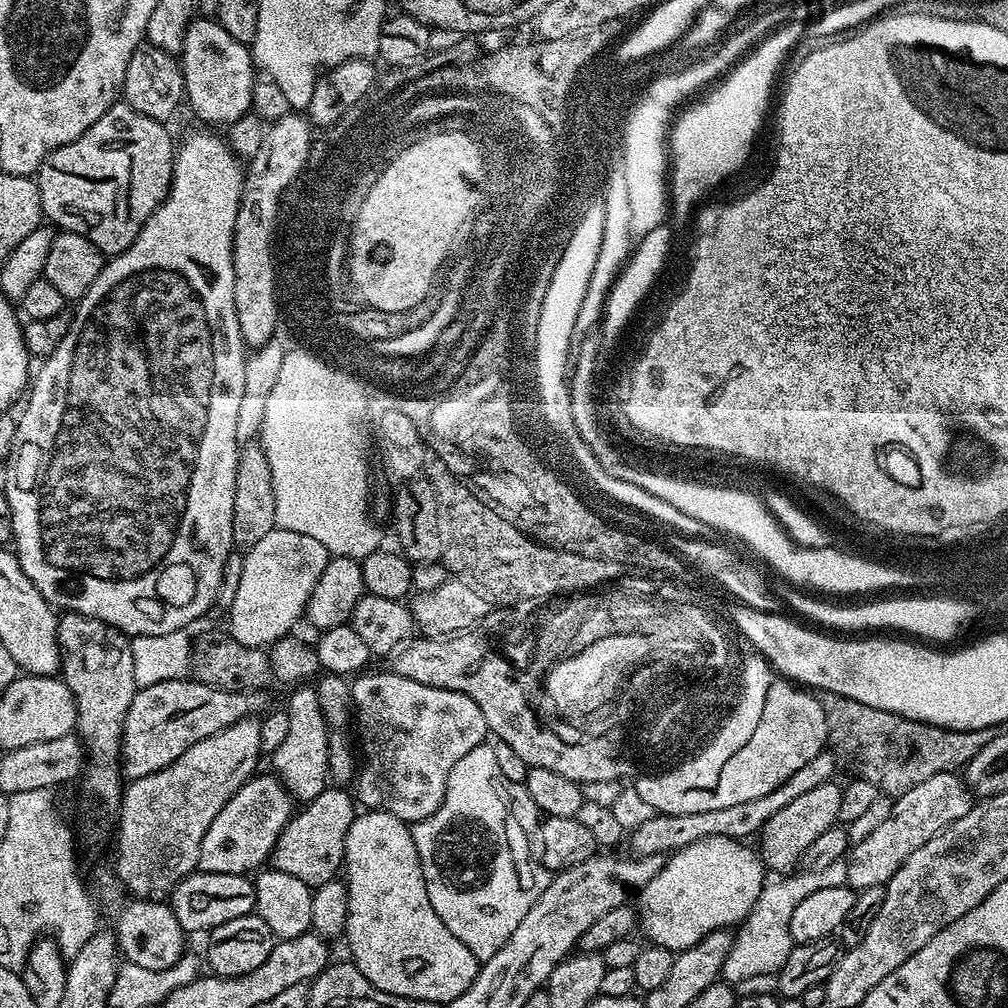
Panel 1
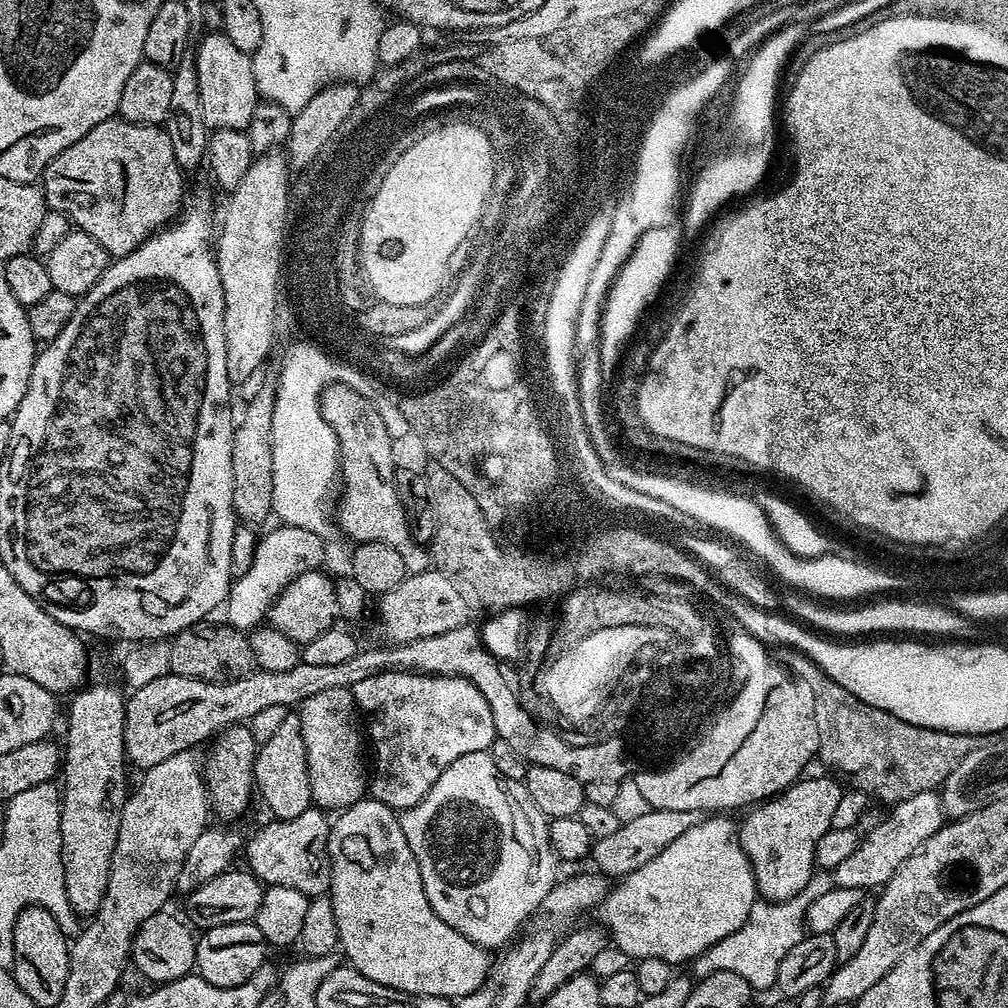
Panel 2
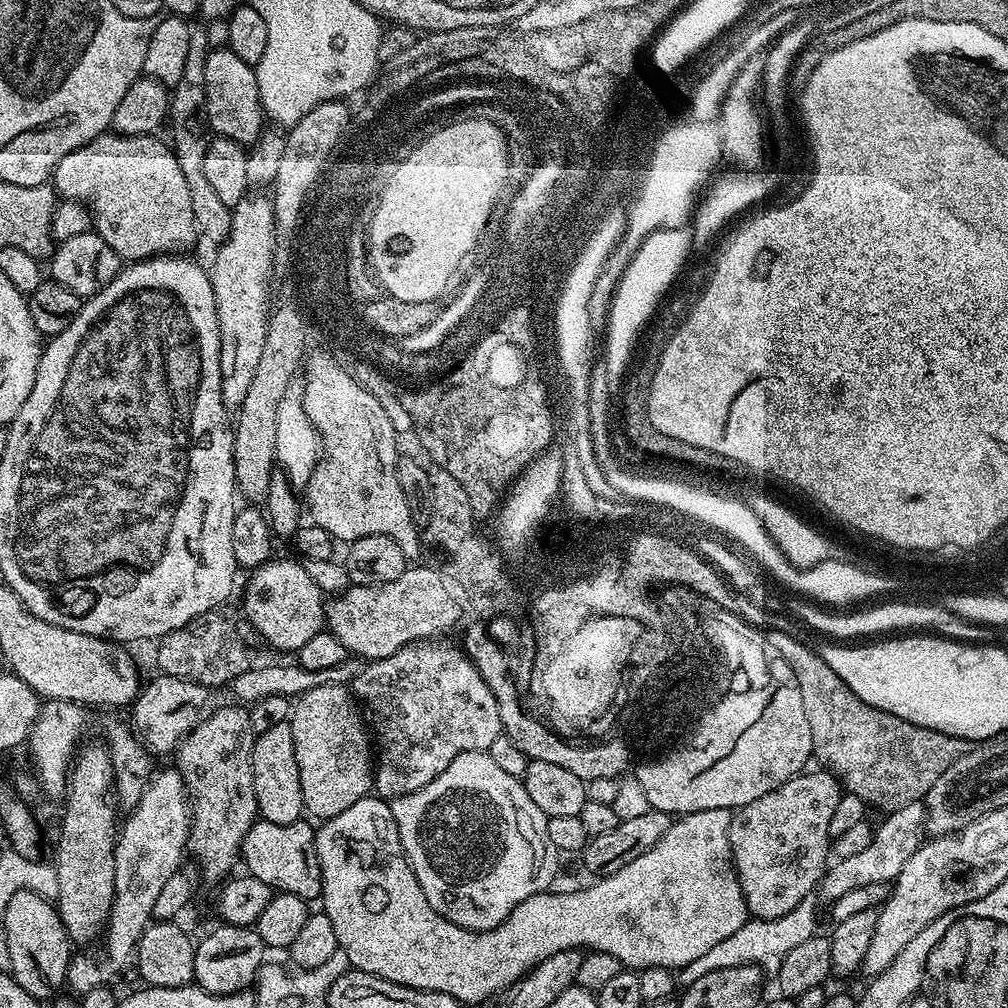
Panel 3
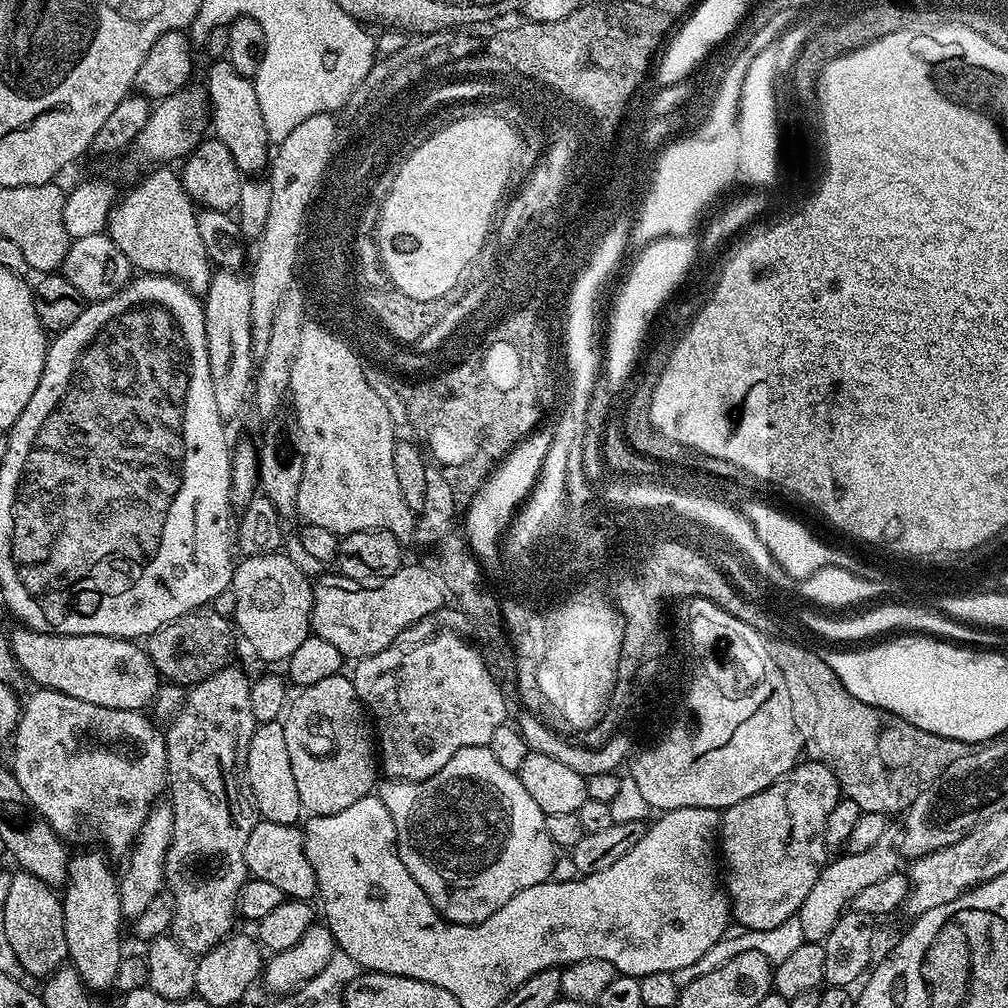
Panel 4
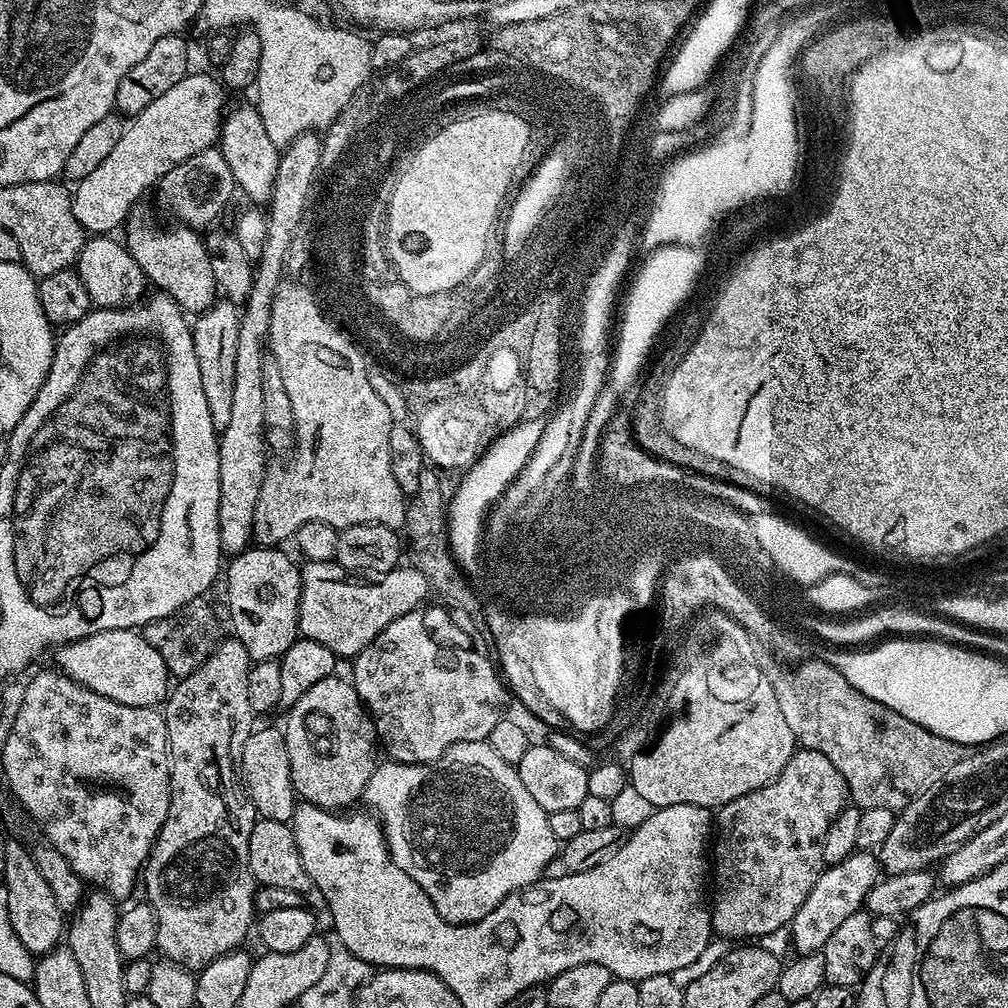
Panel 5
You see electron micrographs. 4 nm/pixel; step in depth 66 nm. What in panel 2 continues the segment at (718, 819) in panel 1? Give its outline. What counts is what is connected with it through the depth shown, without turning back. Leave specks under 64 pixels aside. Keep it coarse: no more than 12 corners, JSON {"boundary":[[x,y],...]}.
{"boundary":[[651,809],[595,841],[595,871],[629,876],[703,812]]}

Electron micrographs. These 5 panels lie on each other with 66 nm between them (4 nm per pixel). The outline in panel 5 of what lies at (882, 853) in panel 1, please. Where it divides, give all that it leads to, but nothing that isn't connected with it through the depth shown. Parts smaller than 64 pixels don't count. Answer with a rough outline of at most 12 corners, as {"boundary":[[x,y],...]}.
{"boundary":[[857,850],[827,865],[790,925],[792,948],[823,952],[864,908],[879,859]]}

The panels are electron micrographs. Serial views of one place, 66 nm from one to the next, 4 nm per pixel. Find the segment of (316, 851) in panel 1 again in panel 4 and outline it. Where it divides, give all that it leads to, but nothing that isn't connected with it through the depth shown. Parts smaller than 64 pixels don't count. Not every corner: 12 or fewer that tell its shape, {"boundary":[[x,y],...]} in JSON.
{"boundary":[[257,819],[246,838],[251,879],[287,899],[317,895],[296,824]]}

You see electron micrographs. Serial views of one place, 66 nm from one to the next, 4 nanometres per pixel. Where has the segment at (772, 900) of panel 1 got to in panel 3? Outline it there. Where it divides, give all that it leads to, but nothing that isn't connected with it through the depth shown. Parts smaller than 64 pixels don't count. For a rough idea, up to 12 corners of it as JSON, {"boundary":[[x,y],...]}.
{"boundary":[[815,895],[742,930],[678,969],[687,986],[710,970],[752,964],[775,974],[817,935]]}

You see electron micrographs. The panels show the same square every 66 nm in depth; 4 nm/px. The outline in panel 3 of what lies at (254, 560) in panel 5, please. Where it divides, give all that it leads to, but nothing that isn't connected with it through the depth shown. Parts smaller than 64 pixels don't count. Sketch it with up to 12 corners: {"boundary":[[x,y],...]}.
{"boundary":[[269,559],[244,588],[261,641],[299,653],[325,631],[303,563]]}

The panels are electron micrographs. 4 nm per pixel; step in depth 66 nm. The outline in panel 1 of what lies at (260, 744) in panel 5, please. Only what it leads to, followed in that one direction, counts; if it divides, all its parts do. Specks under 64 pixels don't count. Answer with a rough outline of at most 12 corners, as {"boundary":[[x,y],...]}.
{"boundary":[[297,687],[271,771],[296,802],[330,780],[330,727],[315,687]]}

